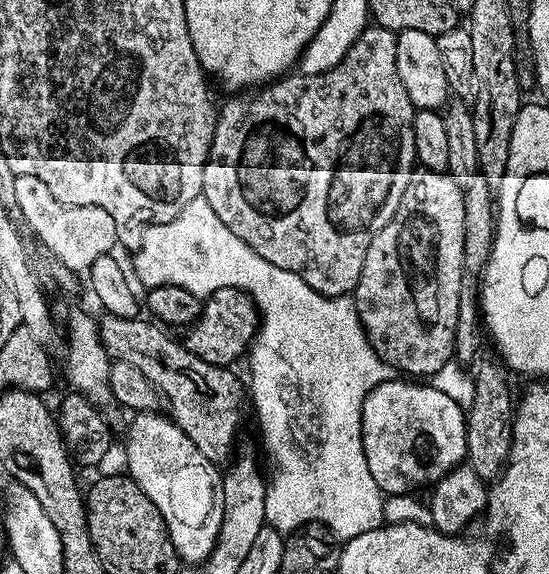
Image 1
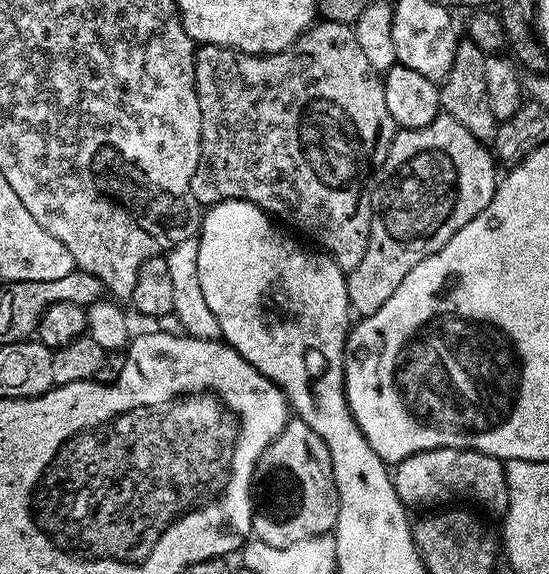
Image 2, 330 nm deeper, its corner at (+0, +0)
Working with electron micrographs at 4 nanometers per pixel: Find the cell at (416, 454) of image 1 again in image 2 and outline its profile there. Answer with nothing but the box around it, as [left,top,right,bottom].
[392,448,508,514]

